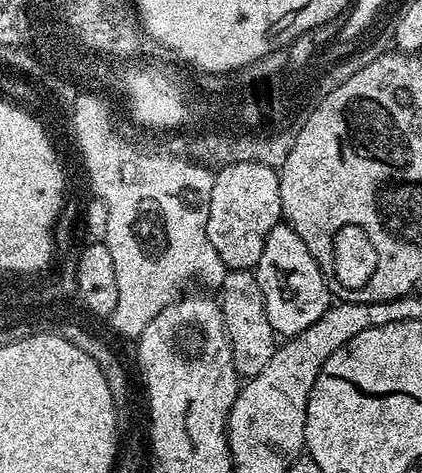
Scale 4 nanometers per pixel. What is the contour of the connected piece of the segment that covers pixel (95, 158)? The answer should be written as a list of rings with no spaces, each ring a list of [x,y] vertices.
[[[94,94],[98,96],[82,96],[75,95],[74,106],[72,109],[72,120],[74,116],[74,132],[78,135],[78,148],[82,151],[82,160],[86,163],[86,172],[90,175],[90,184],[94,187],[93,195],[104,202],[104,206],[108,206],[108,230],[104,237],[104,243],[108,246],[108,250],[112,250],[112,262],[116,266],[116,286],[120,286],[120,298],[116,298],[116,310],[110,317],[109,323],[114,323],[114,328],[122,336],[131,336],[137,338],[141,336],[144,326],[148,326],[148,322],[152,322],[152,318],[156,318],[158,314],[167,306],[177,300],[179,296],[187,291],[186,283],[189,280],[199,280],[202,284],[214,288],[210,290],[221,289],[224,278],[228,271],[224,262],[220,262],[220,254],[216,254],[216,249],[208,240],[208,234],[203,231],[206,221],[206,206],[210,194],[210,177],[206,172],[198,171],[198,168],[191,167],[188,164],[179,163],[178,160],[164,158],[162,150],[156,152],[141,152],[128,137],[122,136],[120,129],[114,125],[114,112],[110,109],[110,104],[105,100],[105,95]]]

